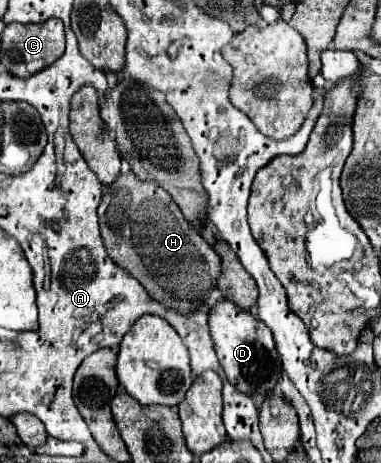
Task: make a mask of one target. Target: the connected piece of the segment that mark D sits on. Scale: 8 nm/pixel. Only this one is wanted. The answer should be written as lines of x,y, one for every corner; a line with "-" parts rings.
221,299
209,309
209,333
219,363
231,385
251,397
263,399
275,387
277,375
281,373
281,361
275,349
271,329
249,311
237,307
227,299

